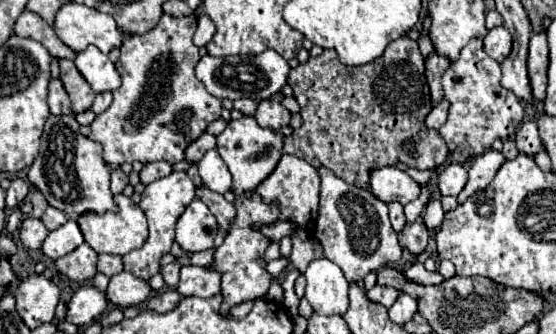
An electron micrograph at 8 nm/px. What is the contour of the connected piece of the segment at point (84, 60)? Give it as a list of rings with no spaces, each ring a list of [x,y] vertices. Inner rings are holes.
[[[95,45],[81,51],[75,59],[75,65],[77,65],[79,73],[87,79],[87,83],[91,85],[91,89],[95,93],[115,91],[115,89],[121,87],[121,77],[117,73],[115,65]]]

